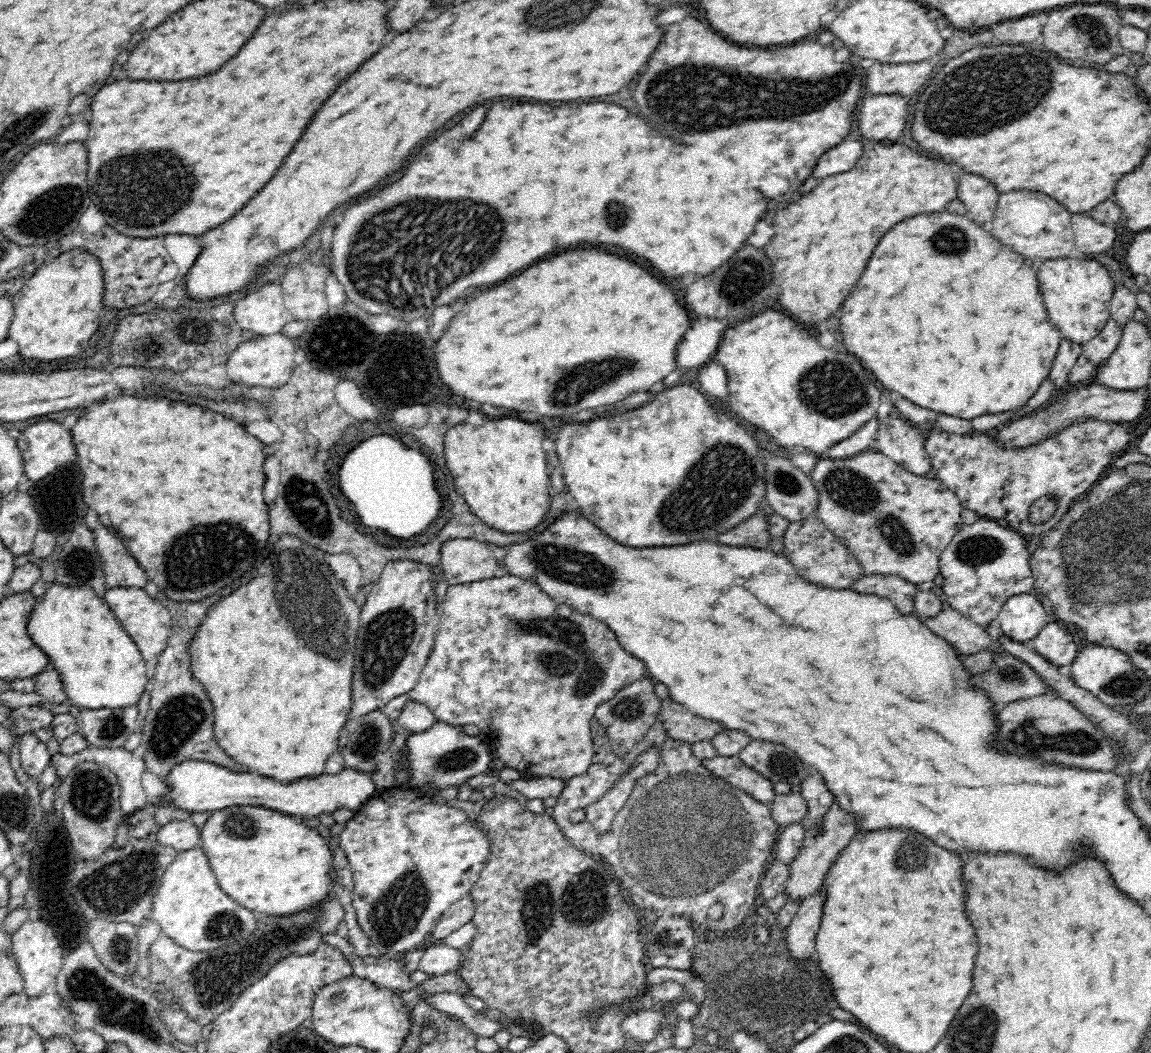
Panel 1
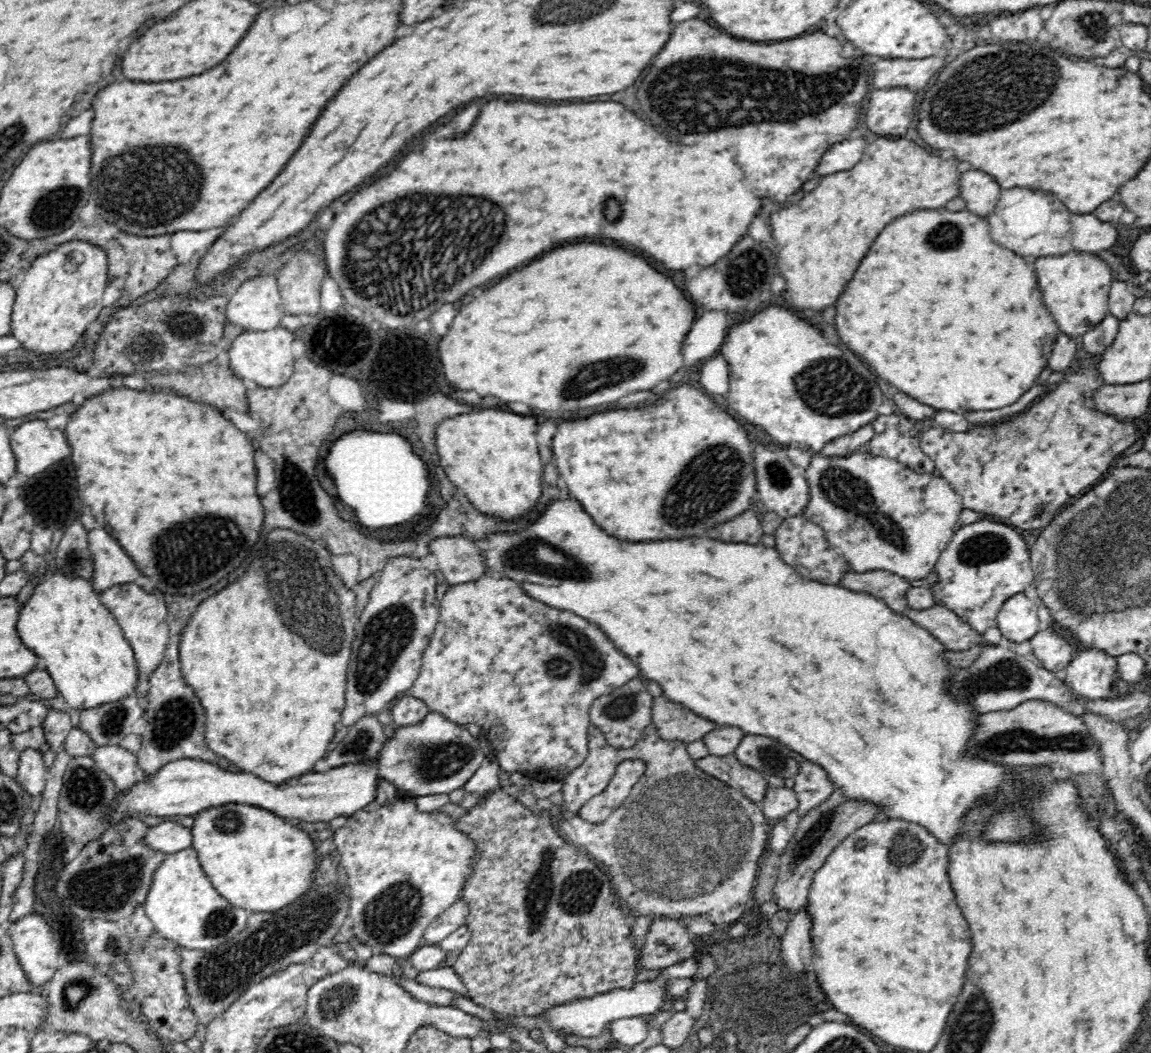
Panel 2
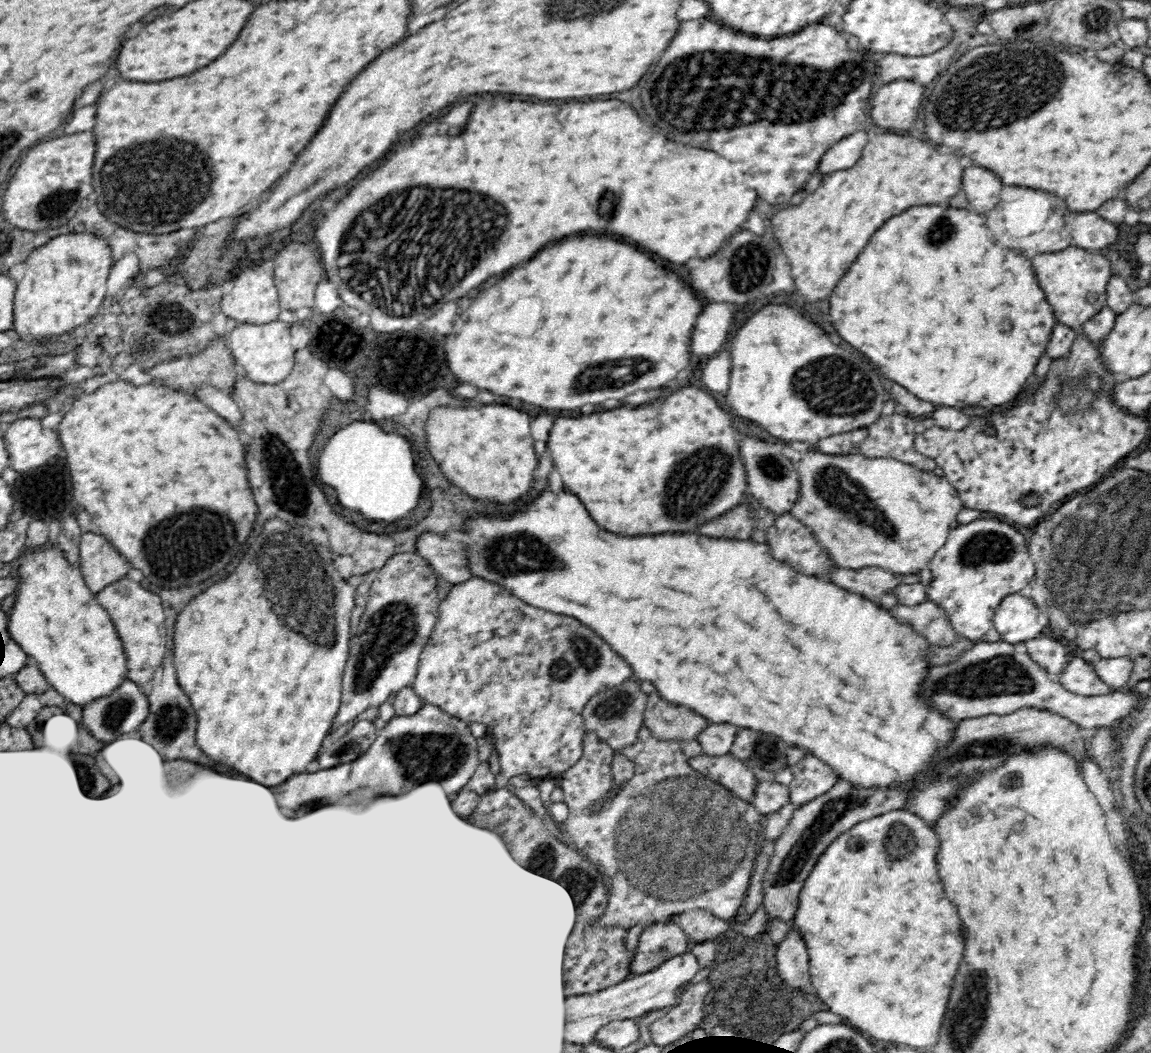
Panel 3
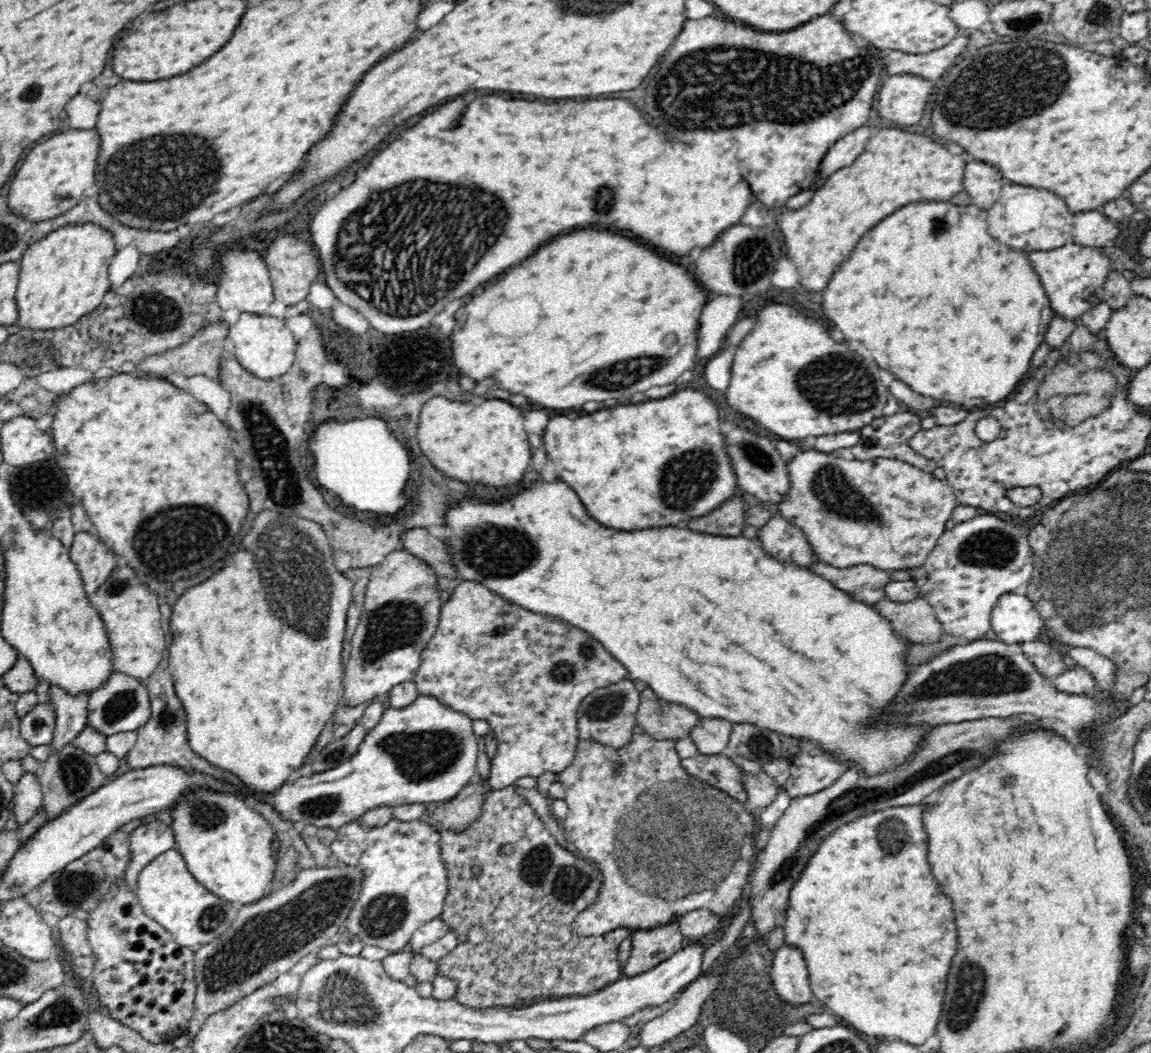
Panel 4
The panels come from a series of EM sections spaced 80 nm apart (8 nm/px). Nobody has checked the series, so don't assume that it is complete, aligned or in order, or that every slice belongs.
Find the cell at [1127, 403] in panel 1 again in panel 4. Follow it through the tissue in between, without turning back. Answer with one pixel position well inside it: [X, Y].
[1150, 385]

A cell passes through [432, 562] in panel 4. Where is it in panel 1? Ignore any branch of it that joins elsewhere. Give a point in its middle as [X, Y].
[465, 561]

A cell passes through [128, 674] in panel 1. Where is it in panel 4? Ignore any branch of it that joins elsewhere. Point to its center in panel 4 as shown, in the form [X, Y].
[47, 618]

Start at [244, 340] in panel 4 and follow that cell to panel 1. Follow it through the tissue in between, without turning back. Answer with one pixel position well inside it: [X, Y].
[266, 361]

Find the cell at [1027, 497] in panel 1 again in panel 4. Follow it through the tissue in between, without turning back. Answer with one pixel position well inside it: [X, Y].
[1058, 458]

